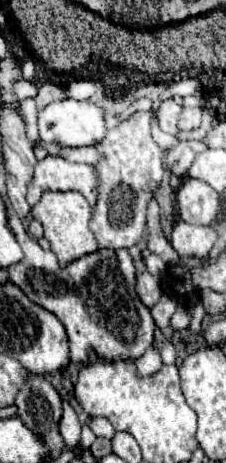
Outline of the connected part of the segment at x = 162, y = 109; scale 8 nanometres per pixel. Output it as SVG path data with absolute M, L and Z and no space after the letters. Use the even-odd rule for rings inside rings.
M167 98L159 104L159 126L163 132L169 132L169 134L179 134L179 126L177 126L177 120L179 120L179 112L183 110L183 106L179 106L175 100Z

